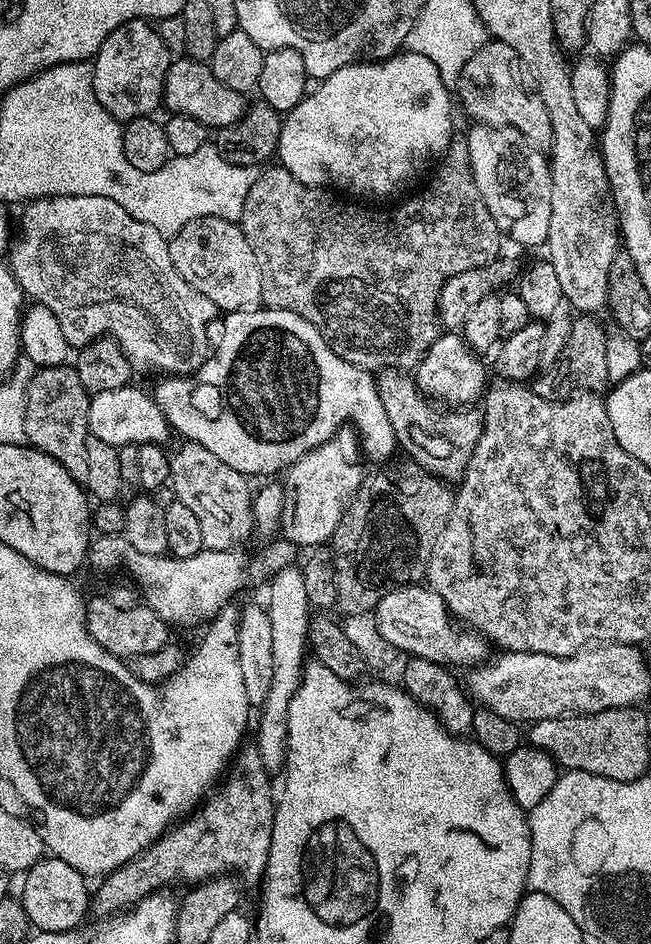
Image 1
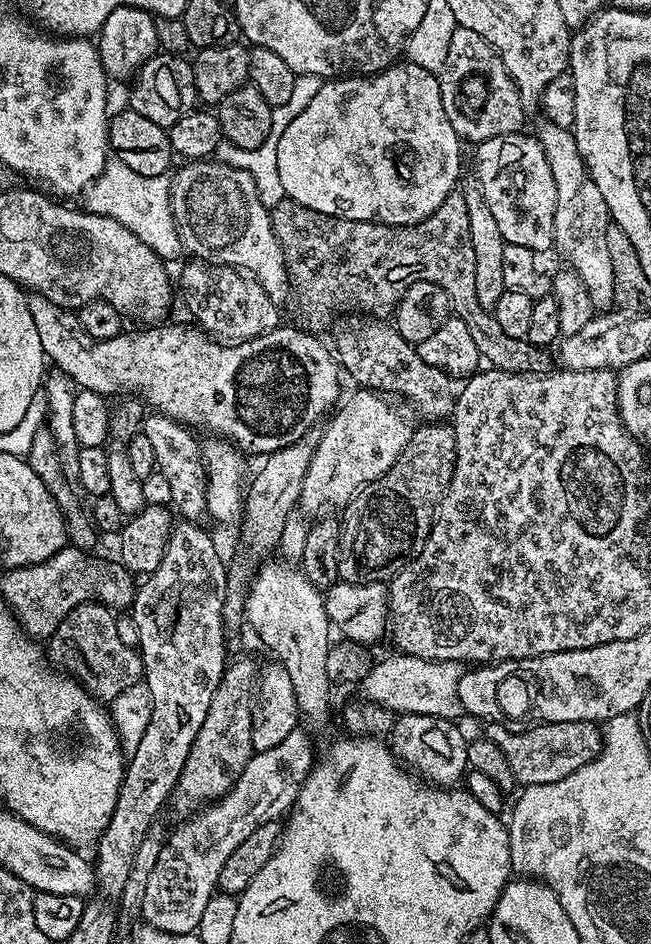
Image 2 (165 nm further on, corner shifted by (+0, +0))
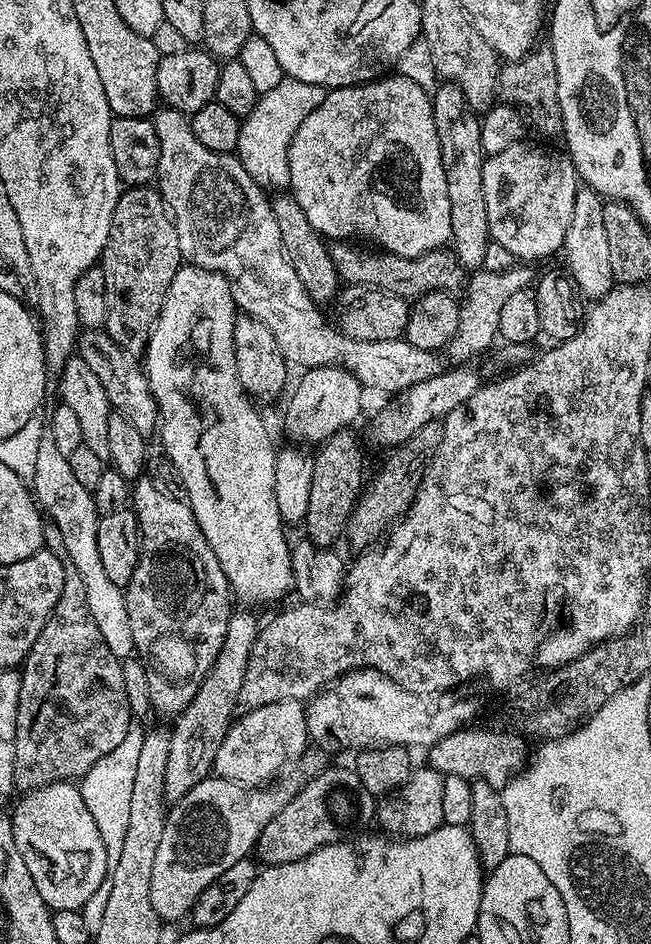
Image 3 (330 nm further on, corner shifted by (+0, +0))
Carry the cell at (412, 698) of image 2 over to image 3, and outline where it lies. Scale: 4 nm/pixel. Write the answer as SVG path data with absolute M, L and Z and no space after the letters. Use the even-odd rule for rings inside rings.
M212 774L167 809L162 842L158 842L158 854L154 854L154 870L150 874L150 902L161 921L180 920L183 916L185 919L194 902L198 902L198 894L218 874L230 870L234 862L245 859L255 849L266 822L292 799L291 787L284 784L272 787L235 784Z

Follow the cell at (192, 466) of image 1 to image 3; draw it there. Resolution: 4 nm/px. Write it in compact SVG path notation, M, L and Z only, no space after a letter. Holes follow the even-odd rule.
M103 330L81 331L78 337L78 356L82 363L94 370L94 374L98 374L98 382L102 382L102 390L106 390L111 411L122 414L126 422L131 422L138 429L138 434L145 438L151 437L151 432L153 435L157 431L160 415L141 361L119 348Z

